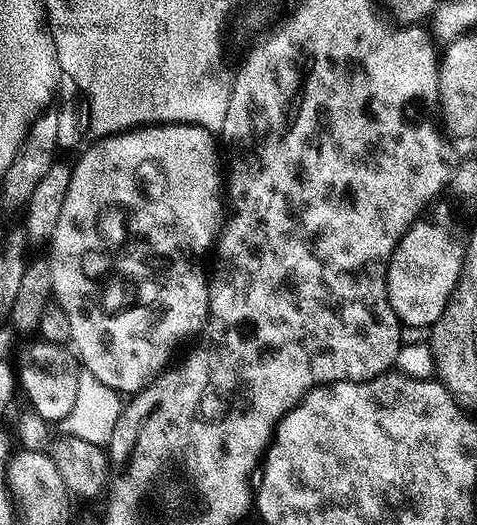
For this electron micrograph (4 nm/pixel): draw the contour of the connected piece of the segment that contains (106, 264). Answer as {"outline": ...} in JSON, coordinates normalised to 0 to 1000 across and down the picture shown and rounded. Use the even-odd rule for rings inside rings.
{"outline":[[[314,236],[308,240],[287,240],[266,251],[249,251],[243,257],[224,259],[218,265],[203,265],[187,272],[182,280],[166,291],[170,293],[161,305],[155,305],[151,312],[151,337],[147,339],[147,362],[138,362],[138,385],[130,385],[130,410],[122,415],[122,432],[113,438],[109,455],[105,459],[105,474],[109,482],[96,488],[101,505],[105,507],[105,530],[109,531],[109,562],[115,577],[130,583],[130,590],[138,590],[138,606],[147,606],[147,636],[151,638],[147,655],[155,665],[174,707],[208,728],[220,730],[222,735],[235,737],[249,750],[283,750],[294,745],[296,739],[304,739],[317,724],[327,722],[338,709],[346,707],[354,699],[356,688],[352,684],[361,678],[361,669],[384,651],[392,640],[409,642],[413,634],[426,627],[428,617],[436,611],[436,545],[440,539],[438,528],[432,518],[419,512],[419,503],[411,497],[411,488],[419,488],[428,480],[428,472],[442,474],[449,459],[457,450],[455,429],[444,429],[442,411],[453,411],[461,404],[461,389],[465,396],[465,297],[453,291],[453,274],[457,282],[457,267],[447,253],[432,250],[428,244],[417,244],[413,236]]]}

